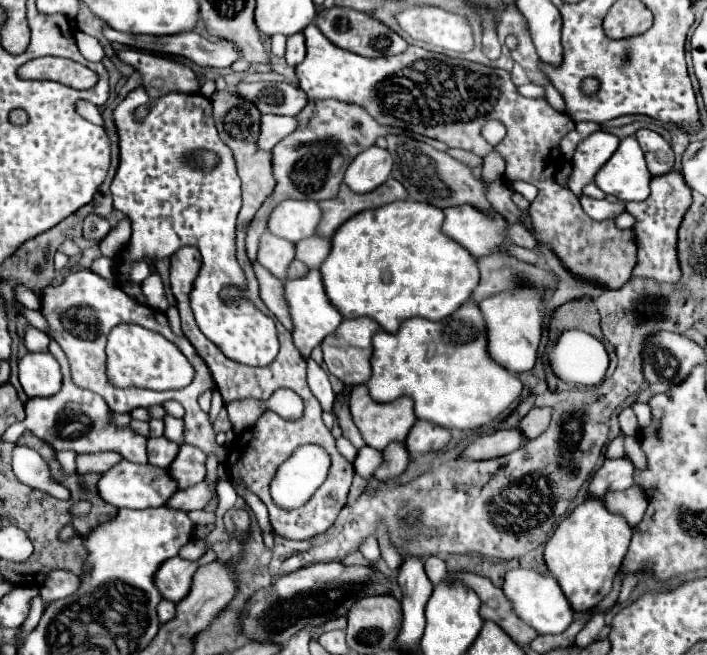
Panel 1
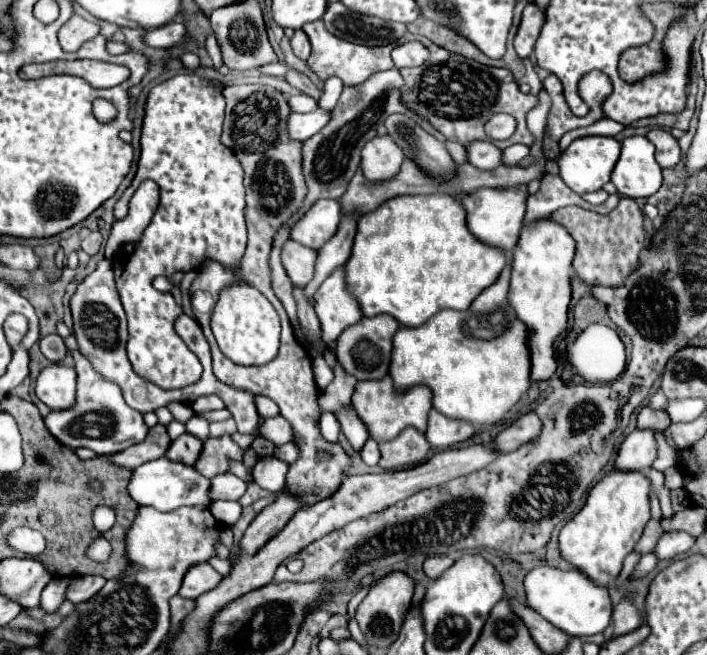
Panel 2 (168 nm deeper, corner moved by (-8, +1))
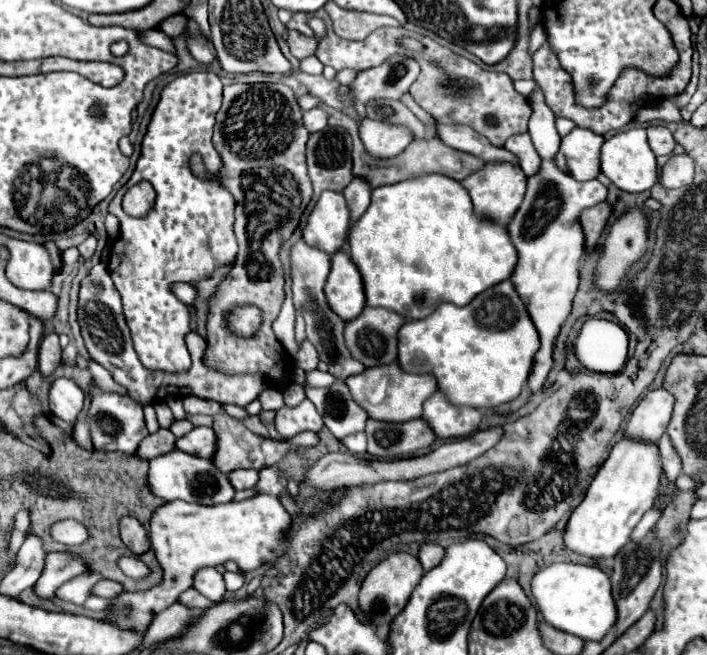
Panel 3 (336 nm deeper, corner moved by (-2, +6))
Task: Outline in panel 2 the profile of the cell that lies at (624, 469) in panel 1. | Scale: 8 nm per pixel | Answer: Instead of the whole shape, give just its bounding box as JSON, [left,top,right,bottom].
[615,431,657,471]

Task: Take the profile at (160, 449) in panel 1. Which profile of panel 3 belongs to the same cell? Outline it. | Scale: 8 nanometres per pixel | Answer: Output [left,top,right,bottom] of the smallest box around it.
[177,426,215,458]

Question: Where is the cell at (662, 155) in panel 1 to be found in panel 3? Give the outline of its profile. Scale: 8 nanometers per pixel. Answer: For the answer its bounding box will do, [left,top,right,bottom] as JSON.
[647,126,675,156]

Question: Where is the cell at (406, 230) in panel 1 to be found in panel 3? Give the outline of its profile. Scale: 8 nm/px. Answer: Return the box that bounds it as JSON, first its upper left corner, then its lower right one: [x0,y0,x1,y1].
[349,174,517,320]

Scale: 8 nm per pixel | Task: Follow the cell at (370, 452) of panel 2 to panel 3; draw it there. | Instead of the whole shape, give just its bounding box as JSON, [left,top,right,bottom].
[341,432,367,454]

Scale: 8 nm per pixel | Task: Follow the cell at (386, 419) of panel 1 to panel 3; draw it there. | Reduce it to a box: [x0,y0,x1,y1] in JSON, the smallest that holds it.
[345,362,437,422]

